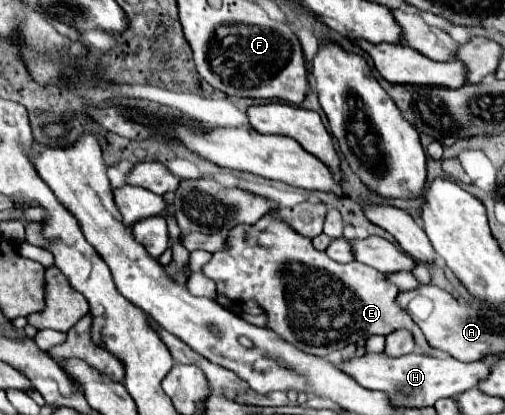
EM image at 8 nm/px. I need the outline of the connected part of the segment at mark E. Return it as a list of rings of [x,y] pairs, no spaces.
[[[277,213],[261,217],[255,225],[235,225],[235,229],[229,229],[227,247],[223,247],[219,253],[213,253],[213,259],[203,267],[203,275],[213,279],[219,295],[227,297],[229,301],[239,305],[243,305],[245,301],[259,303],[269,315],[267,327],[305,353],[327,357],[327,353],[341,351],[351,343],[365,341],[371,335],[387,335],[395,329],[411,331],[415,343],[425,353],[431,351],[427,339],[423,337],[423,333],[419,333],[419,327],[409,319],[403,309],[395,305],[393,299],[397,297],[399,289],[393,283],[385,281],[383,273],[357,261],[345,265],[335,263],[327,257],[327,253],[317,251],[311,239],[303,237],[301,233],[295,233],[295,229],[291,229],[283,219],[279,219]]]

